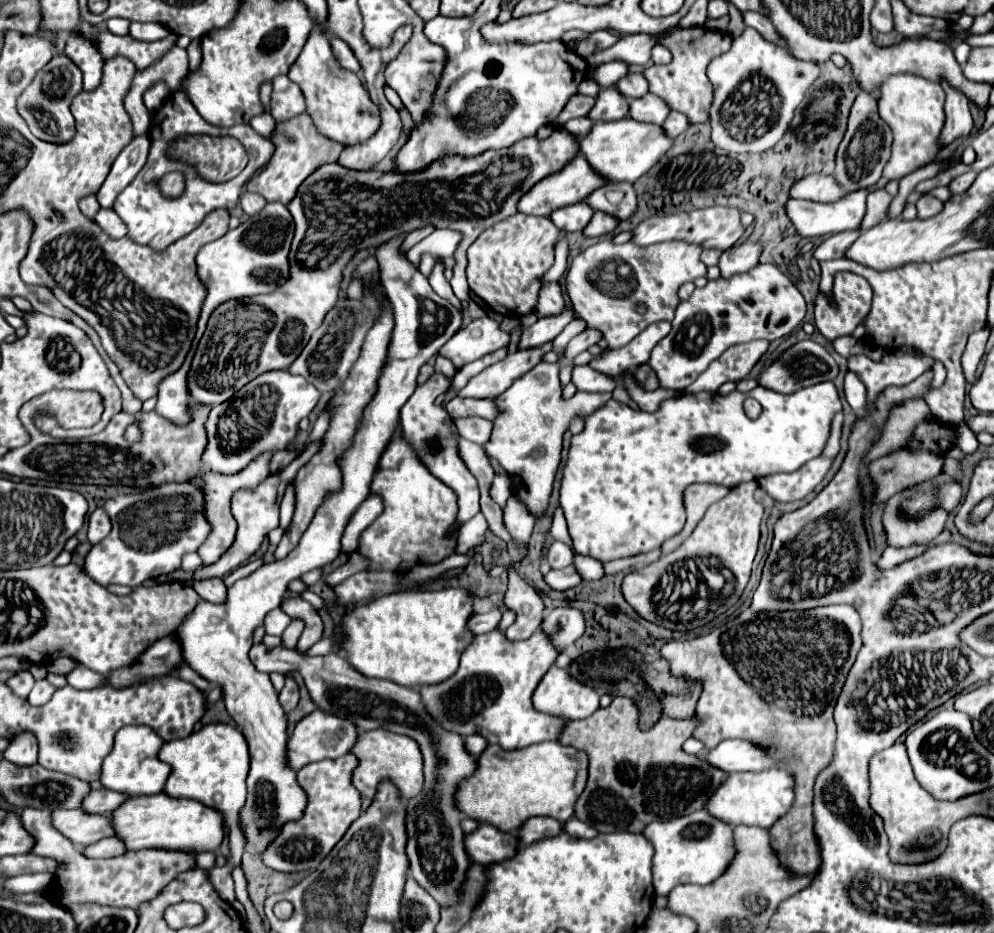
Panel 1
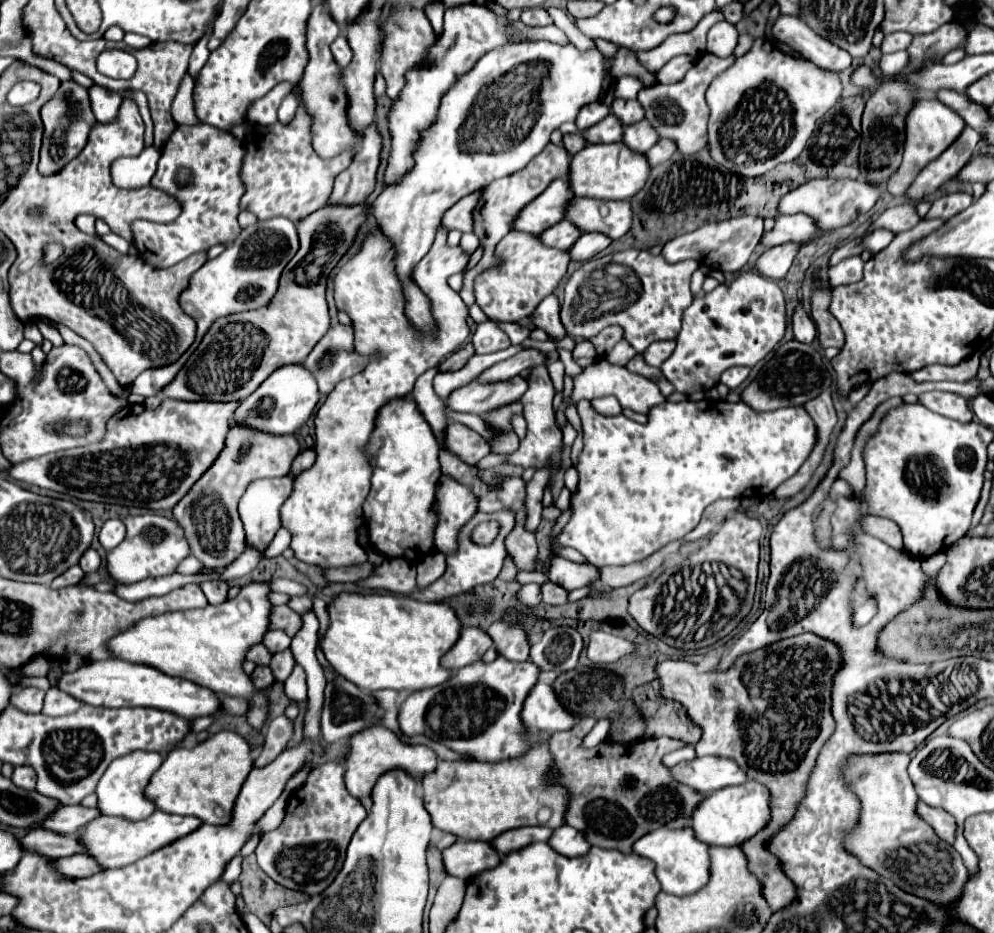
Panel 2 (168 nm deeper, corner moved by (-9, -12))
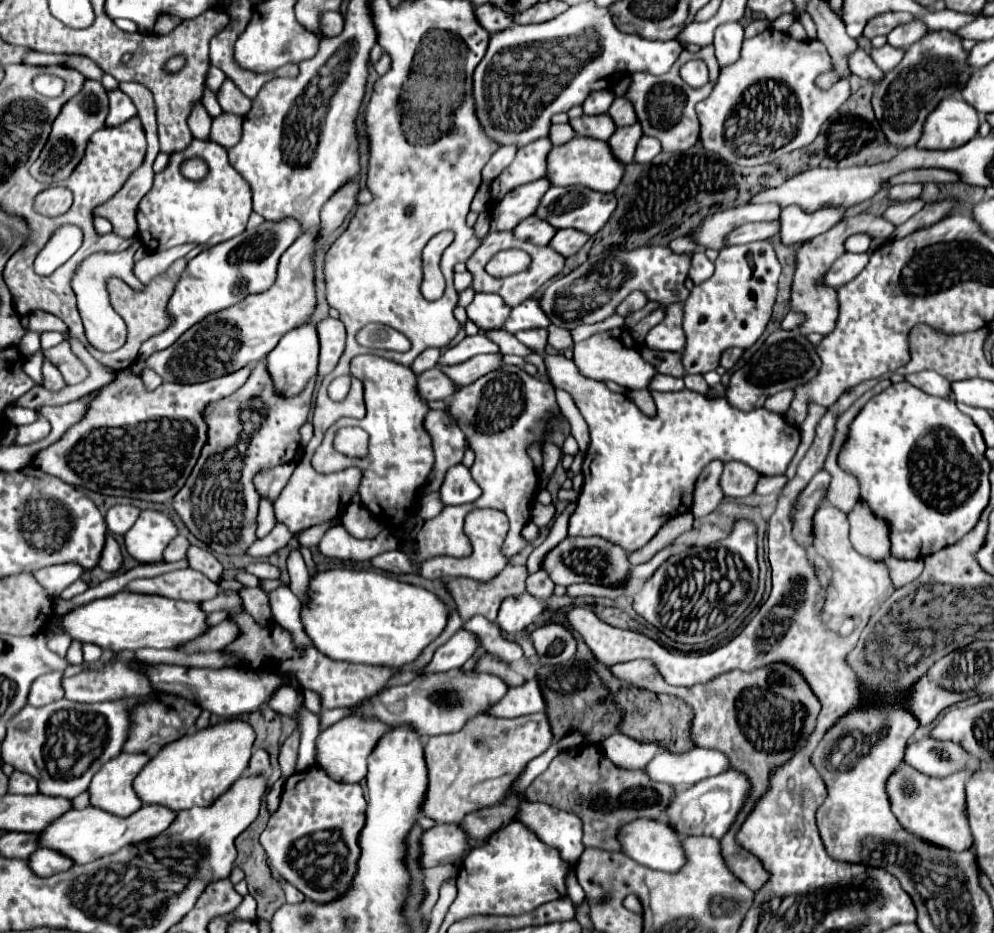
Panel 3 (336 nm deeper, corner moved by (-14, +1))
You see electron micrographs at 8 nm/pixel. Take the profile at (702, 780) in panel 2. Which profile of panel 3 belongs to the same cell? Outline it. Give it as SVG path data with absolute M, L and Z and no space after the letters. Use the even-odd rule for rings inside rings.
M692 748L690 752L678 756L666 750L658 752L642 770L648 774L650 780L670 784L674 790L684 790L728 768L730 766L724 754L720 754L718 750Z

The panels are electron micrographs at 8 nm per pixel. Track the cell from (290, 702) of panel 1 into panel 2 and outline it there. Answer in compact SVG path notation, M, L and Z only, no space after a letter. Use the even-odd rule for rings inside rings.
M285 715L273 719L267 727L267 735L265 735L265 745L263 745L263 751L261 755L257 757L255 765L263 767L263 765L269 765L283 749L285 745L289 743L289 739L293 737L293 721L287 719Z

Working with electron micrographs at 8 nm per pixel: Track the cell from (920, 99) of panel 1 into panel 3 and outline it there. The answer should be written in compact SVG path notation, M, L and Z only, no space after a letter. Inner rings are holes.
M954 96L944 98L926 120L918 148L950 150L964 146L978 134L978 126L978 112L968 102Z

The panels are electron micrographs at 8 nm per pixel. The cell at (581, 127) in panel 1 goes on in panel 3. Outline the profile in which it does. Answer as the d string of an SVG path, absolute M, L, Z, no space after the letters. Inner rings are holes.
M552 124L548 138L550 138L552 146L562 146L562 144L566 144L570 138L574 138L574 130L572 130L570 124Z

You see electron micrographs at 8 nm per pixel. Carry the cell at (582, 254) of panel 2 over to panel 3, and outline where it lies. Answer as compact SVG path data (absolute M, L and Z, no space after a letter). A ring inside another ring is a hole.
M568 228L568 230L558 230L558 232L554 234L554 238L550 240L548 246L550 246L552 250L556 250L558 254L562 254L564 258L568 258L568 256L576 254L576 252L584 246L586 238L590 238L590 236L584 234L584 232L572 230L572 228Z

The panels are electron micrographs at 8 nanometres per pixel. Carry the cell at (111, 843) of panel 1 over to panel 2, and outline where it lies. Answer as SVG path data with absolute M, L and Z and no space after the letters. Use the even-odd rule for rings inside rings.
M73 855L69 859L57 859L57 869L61 873L65 873L65 877L91 877L99 871L103 871L103 867L97 863L97 859L93 859L91 855Z

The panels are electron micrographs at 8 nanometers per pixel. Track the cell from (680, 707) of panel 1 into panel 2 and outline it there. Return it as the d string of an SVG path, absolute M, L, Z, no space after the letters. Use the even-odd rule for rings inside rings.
M655 679L633 691L633 701L641 707L649 731L645 737L669 735L673 739L695 745L701 739L701 727L693 723L685 707L673 699L661 695L661 683Z

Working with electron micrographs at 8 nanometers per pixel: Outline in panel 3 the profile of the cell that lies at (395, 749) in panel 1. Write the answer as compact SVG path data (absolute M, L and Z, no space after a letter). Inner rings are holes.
M346 716L320 732L320 736L316 738L316 764L320 764L322 770L326 770L326 774L338 782L360 782L366 776L366 758L386 730L390 730L390 726L378 720Z

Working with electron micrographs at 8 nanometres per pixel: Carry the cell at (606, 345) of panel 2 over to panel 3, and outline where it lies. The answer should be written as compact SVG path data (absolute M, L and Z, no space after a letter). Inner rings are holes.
M636 290L636 292L632 292L620 306L618 306L618 314L622 314L622 316L628 316L628 314L632 314L632 312L636 312L636 310L640 310L640 308L644 308L644 304L646 304L648 300L646 300L646 294L644 292L640 292L640 290Z

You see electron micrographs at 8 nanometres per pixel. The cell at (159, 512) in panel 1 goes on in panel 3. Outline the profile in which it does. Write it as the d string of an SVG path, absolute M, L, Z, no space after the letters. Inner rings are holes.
M142 510L136 524L126 532L124 544L132 558L138 562L160 562L162 550L178 534L174 522L156 510Z

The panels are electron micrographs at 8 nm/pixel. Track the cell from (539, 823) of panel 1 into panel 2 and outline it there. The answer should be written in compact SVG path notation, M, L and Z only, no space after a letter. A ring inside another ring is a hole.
M521 827L517 831L505 831L505 835L499 835L497 839L493 839L493 845L499 847L499 853L507 855L511 851L519 851L537 841L547 843L551 835L553 835L553 829L549 827Z

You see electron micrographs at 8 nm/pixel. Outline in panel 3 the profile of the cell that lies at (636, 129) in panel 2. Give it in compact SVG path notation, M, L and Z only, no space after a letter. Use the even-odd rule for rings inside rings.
M638 124L616 130L608 140L610 150L614 152L614 158L618 158L618 162L622 162L622 164L630 164L640 138L642 138L642 128Z

